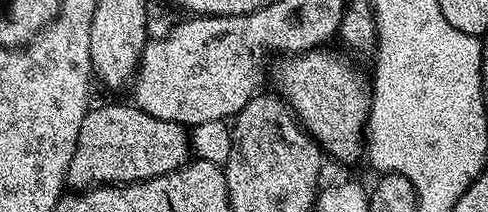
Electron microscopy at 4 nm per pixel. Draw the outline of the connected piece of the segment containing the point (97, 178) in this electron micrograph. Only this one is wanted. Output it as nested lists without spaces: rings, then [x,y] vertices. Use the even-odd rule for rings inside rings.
[[[126,103],[126,105],[101,105],[90,108],[86,112],[83,119],[83,127],[79,127],[79,139],[75,143],[75,155],[71,155],[71,163],[69,164],[69,170],[65,176],[68,188],[73,191],[84,191],[86,189],[94,188],[95,183],[97,185],[129,185],[133,181],[146,181],[152,177],[158,177],[159,175],[167,175],[168,173],[174,173],[177,169],[183,168],[184,165],[190,160],[191,157],[191,133],[186,126],[175,123],[174,121],[164,121],[163,119],[155,119],[151,115],[147,115],[142,109],[137,108],[132,103]]]

